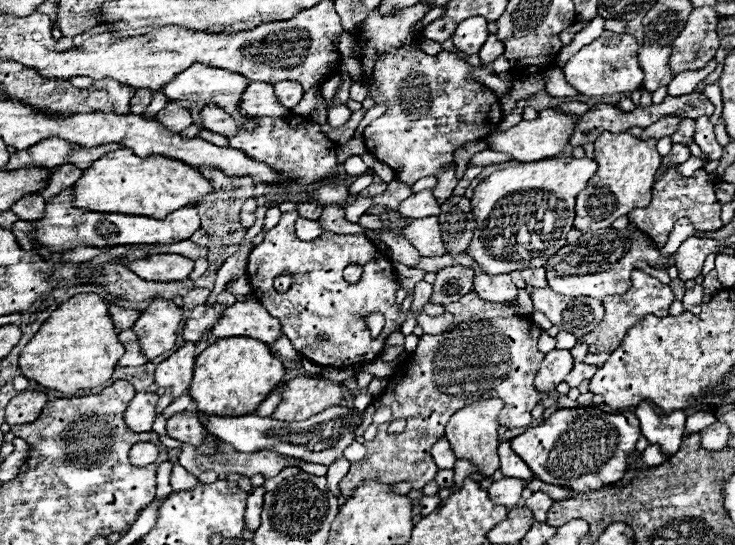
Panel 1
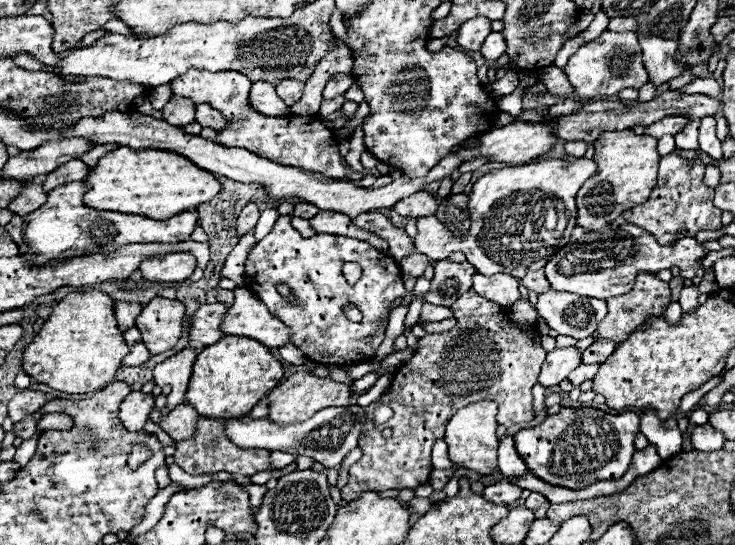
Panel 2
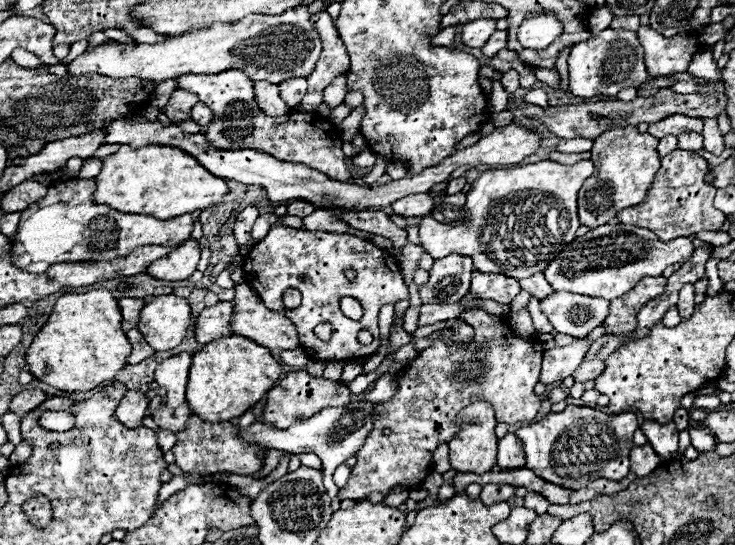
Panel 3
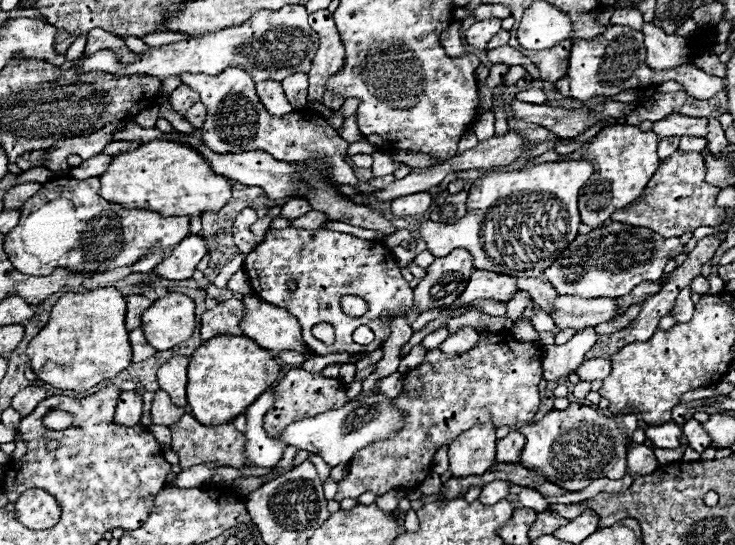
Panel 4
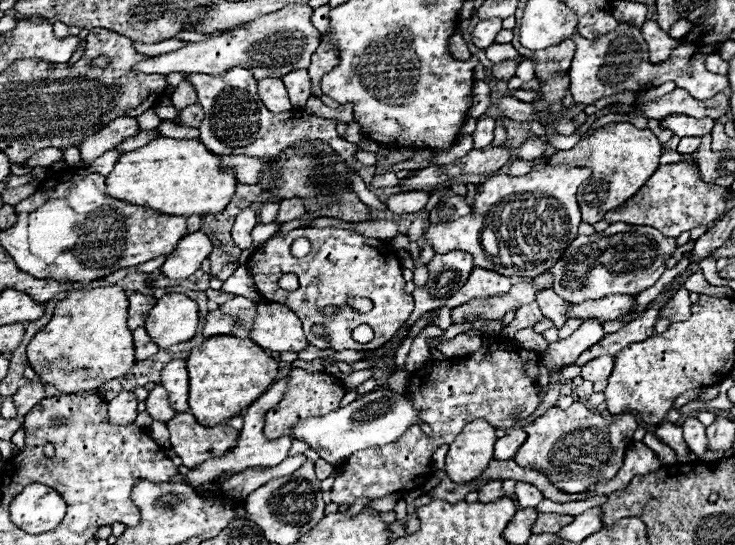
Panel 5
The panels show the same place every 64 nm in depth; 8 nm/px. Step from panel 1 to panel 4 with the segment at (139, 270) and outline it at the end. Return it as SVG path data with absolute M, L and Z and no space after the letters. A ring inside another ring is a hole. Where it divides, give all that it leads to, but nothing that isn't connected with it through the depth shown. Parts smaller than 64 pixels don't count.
M186 236L170 256L166 256L160 262L160 268L156 268L156 274L168 280L188 280L192 278L198 262L208 254L206 238L202 236Z

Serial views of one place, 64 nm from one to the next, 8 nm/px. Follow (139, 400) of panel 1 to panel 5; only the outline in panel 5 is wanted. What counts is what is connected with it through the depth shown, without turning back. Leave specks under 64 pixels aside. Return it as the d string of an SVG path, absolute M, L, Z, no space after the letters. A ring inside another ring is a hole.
M120 392L114 400L108 402L108 424L124 426L136 420L138 400L134 392Z

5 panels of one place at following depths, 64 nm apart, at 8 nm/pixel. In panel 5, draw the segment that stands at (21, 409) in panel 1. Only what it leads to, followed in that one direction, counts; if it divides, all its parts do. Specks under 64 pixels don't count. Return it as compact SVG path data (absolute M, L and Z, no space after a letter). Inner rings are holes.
M34 380L34 382L26 384L26 386L22 386L14 394L14 406L16 406L18 416L28 414L42 398L46 398L46 394L44 394L44 384L40 380Z

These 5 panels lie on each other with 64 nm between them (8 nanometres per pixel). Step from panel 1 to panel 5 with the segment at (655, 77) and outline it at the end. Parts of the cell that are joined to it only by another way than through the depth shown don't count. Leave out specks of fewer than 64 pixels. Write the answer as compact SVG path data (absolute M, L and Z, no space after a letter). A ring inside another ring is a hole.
M646 20L642 24L642 36L648 42L650 48L650 58L654 60L654 64L660 64L664 60L668 60L672 48L676 46L676 40L668 36L666 30L662 30L654 20Z

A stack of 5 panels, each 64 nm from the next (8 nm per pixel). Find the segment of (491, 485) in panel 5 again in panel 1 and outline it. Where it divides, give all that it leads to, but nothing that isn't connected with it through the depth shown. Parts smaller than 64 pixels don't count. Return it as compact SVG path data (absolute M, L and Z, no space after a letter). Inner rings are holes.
M502 478L502 480L496 480L490 488L488 488L488 496L494 504L500 504L500 506L516 506L516 502L520 500L520 494L524 490L524 484L520 480L508 480L508 478Z

